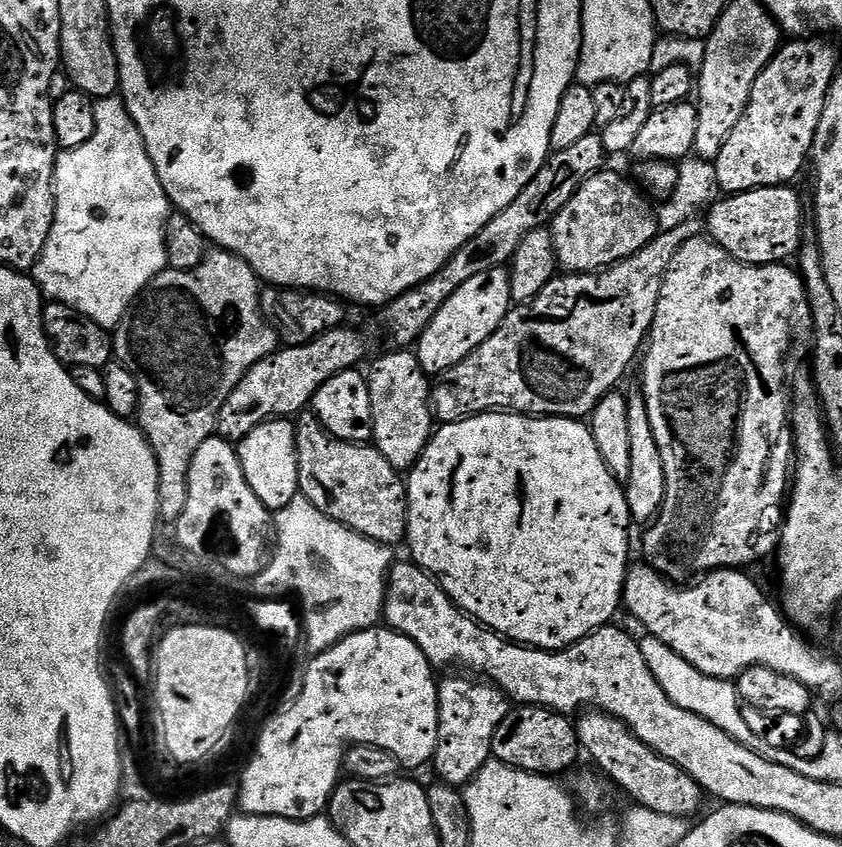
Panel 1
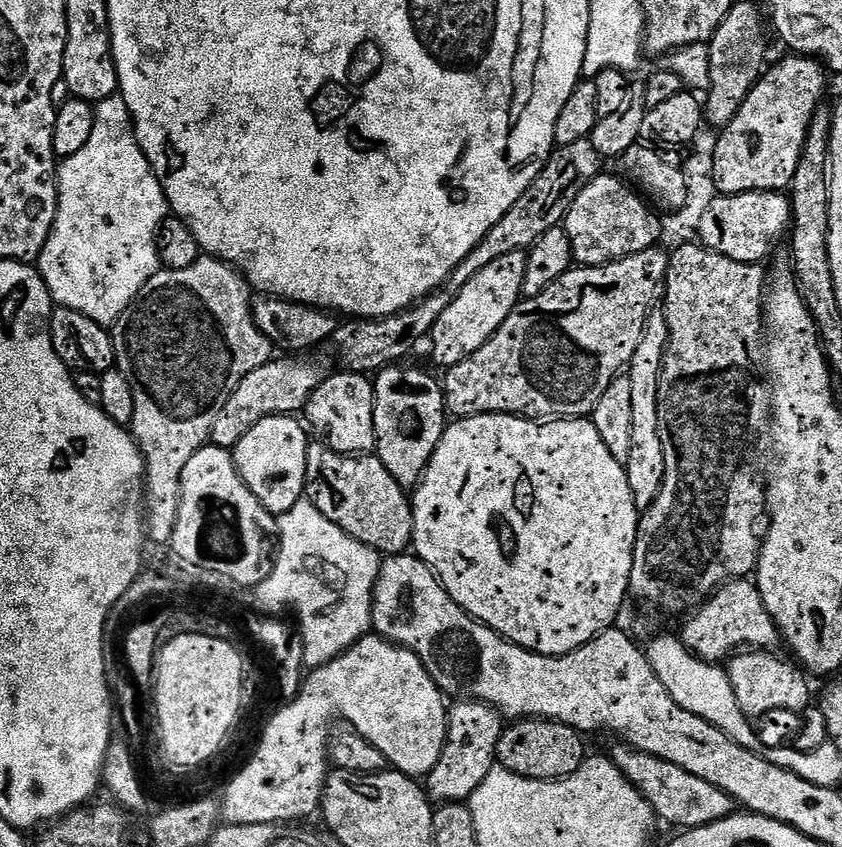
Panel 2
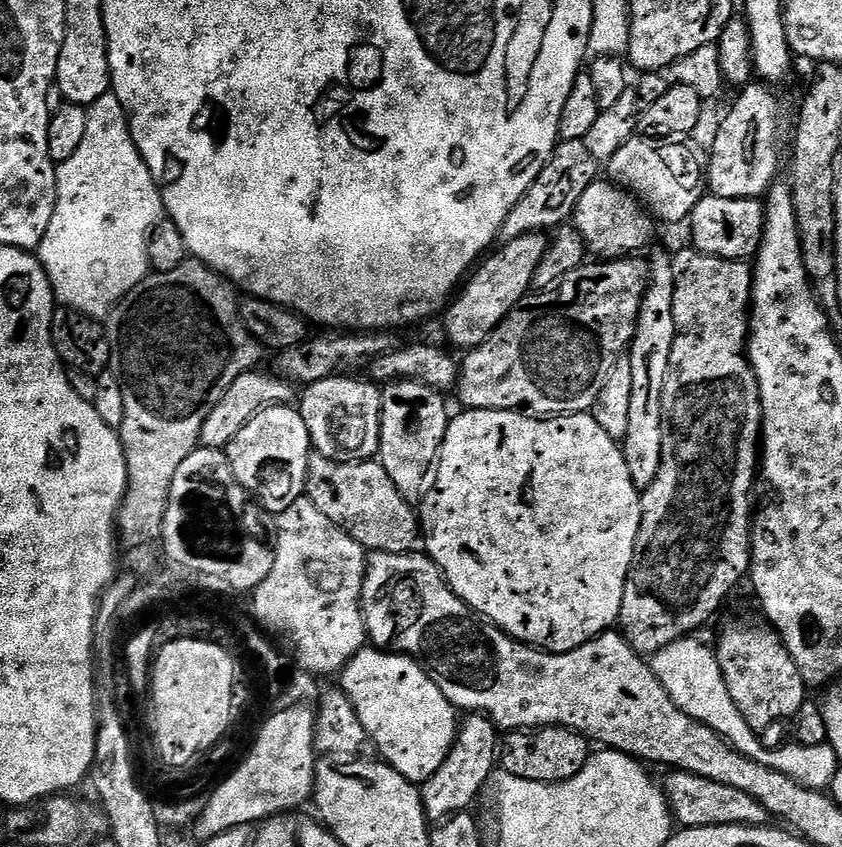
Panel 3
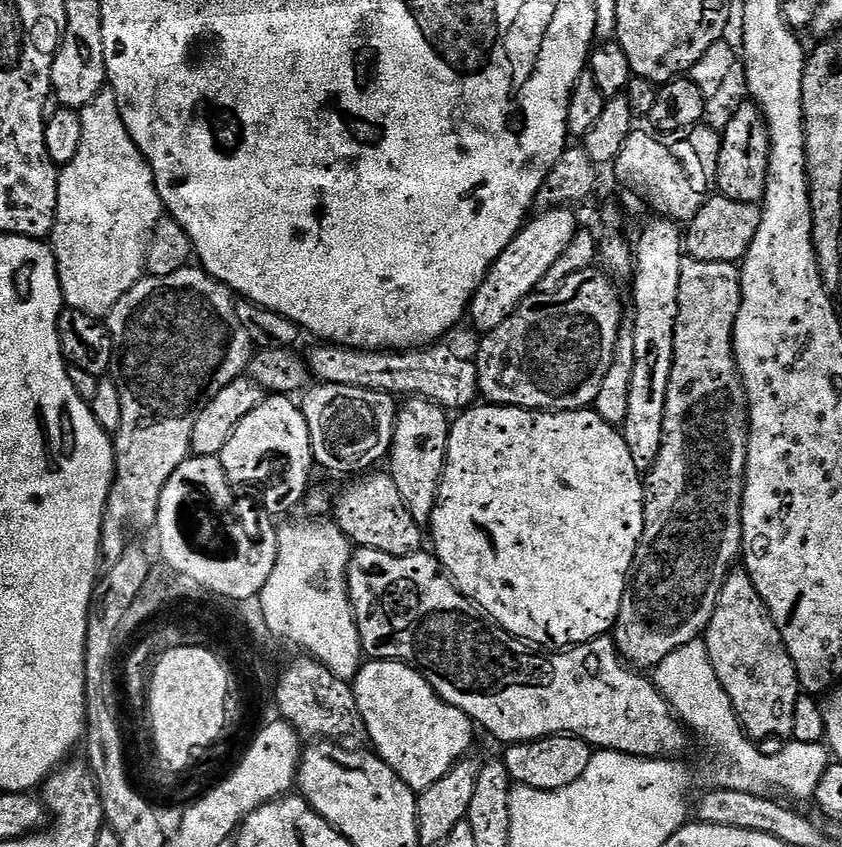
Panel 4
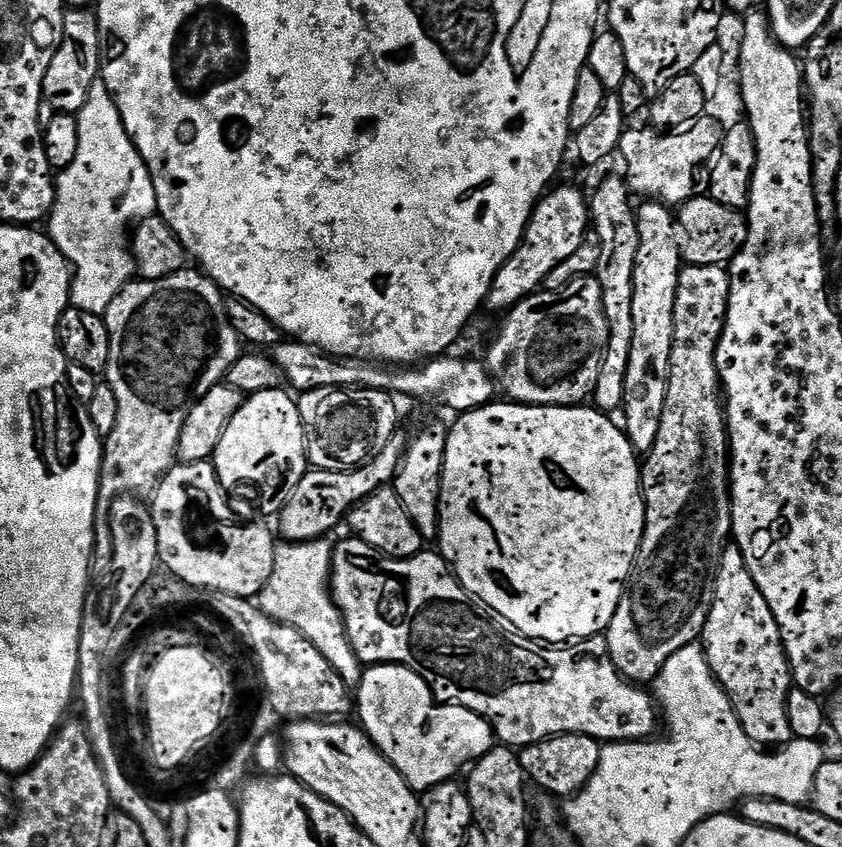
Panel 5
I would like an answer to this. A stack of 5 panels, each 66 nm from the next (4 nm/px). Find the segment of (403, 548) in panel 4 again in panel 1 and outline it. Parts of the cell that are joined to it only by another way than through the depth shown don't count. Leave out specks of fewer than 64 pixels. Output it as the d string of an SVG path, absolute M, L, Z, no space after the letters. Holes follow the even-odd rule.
M311 414L299 417L296 424L296 445L298 446L298 482L299 495L304 496L322 514L326 514L334 522L362 534L379 544L389 546L403 545L408 534L408 490L406 480L396 471L375 446L368 444L347 444L335 440Z

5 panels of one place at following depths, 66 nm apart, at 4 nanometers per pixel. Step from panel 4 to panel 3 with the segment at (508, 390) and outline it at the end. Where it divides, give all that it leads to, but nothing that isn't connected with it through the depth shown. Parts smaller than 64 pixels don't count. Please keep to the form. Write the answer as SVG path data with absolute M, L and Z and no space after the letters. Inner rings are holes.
M612 258L607 262L596 262L600 264L586 262L548 292L525 296L520 305L489 334L488 339L471 349L465 355L468 357L462 360L458 393L463 407L495 412L527 410L544 418L591 410L598 394L602 394L602 386L606 386L606 378L610 378L610 370L614 370L629 351L636 333L638 314L650 275L649 265L636 259L640 258L628 258L623 262Z

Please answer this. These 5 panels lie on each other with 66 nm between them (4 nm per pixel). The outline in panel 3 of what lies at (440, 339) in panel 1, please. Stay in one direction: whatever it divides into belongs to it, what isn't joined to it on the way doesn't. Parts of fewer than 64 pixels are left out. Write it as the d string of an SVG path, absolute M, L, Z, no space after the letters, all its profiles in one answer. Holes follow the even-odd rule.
M532 232L529 236L514 238L514 242L509 244L501 243L467 277L466 283L459 289L458 295L451 301L450 307L443 317L443 319L445 318L444 328L448 331L449 342L447 341L447 343L453 349L477 348L520 305L521 300L529 295L532 279L542 258L548 253L549 243L549 237L542 232Z

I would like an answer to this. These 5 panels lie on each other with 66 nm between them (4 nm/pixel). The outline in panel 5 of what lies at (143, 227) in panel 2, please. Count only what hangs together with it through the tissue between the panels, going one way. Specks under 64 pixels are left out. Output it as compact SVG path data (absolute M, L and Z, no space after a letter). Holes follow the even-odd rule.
M103 82L90 86L88 100L82 110L75 113L75 118L78 122L78 154L74 154L74 162L70 162L70 166L66 166L55 177L54 220L64 228L51 229L50 235L60 253L68 259L74 269L71 307L81 308L98 316L106 311L110 302L114 302L120 291L134 279L136 261L132 259L130 229L141 220L157 215L156 195L146 162L134 146L122 122L118 106Z

